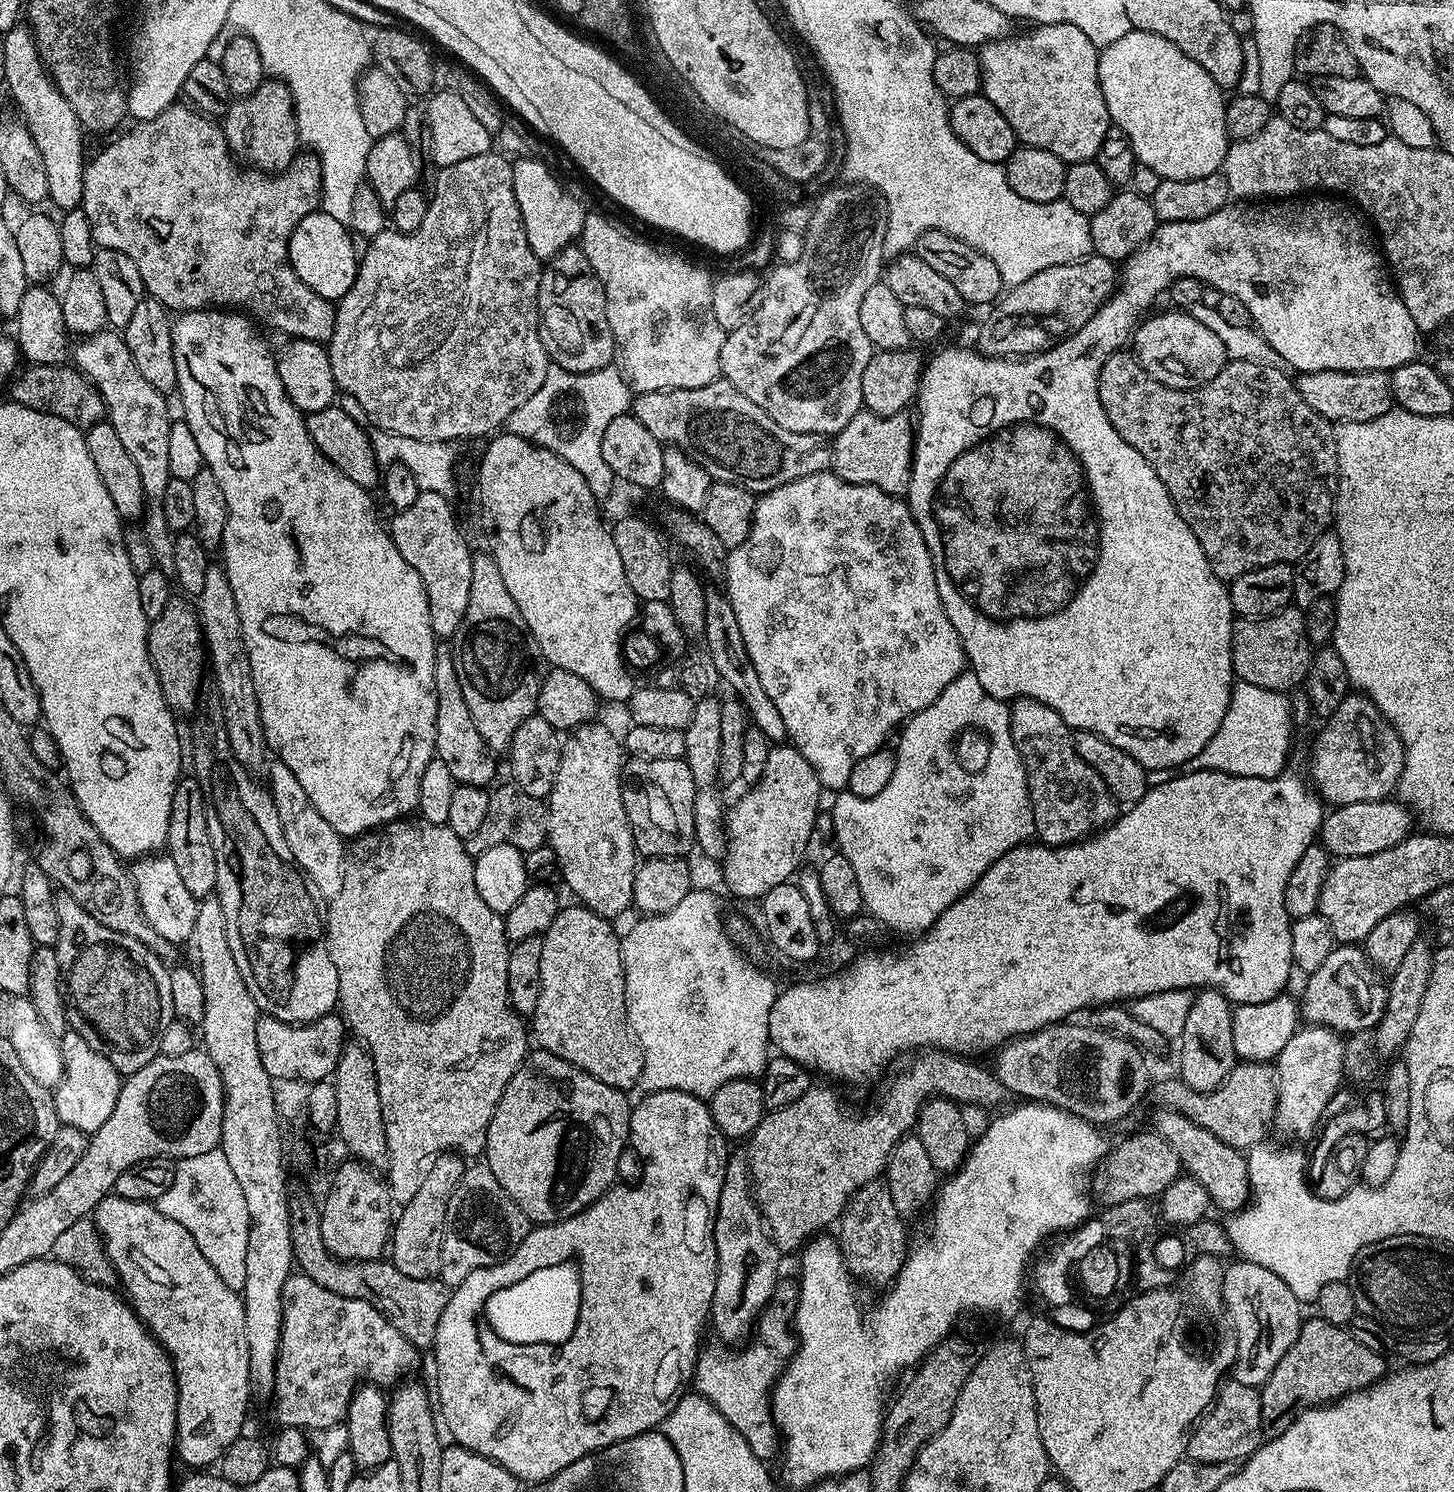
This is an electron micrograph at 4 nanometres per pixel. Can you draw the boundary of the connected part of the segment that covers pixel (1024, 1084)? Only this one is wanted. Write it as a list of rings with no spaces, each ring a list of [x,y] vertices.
[[[1076,1022],[1049,1024],[1046,1028],[1039,1028],[1037,1032],[1008,1041],[995,1053],[994,1075],[1013,1097],[1020,1096],[1016,1098],[1023,1098],[1028,1102],[1053,1104],[1055,1108],[1064,1108],[1067,1112],[1073,1112],[1100,1126],[1112,1124],[1115,1120],[1130,1115],[1139,1106],[1140,1099],[1150,1092],[1145,1053],[1130,1040],[1123,1040],[1097,1028],[1089,1028],[1083,1023],[1072,1023]]]

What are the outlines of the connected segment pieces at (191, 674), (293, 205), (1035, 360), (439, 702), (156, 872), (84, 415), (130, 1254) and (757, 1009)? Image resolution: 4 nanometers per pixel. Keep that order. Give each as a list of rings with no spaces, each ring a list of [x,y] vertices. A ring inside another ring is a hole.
[[[173,598],[166,610],[148,625],[148,657],[158,674],[162,698],[174,714],[192,712],[200,696],[200,683],[206,680],[206,645],[200,629],[200,613],[188,598]]]
[[[184,102],[172,104],[166,110],[162,110],[162,114],[149,120],[139,121],[135,127],[133,132],[121,131],[119,133],[121,136],[117,140],[112,141],[93,160],[91,157],[84,165],[84,203],[82,207],[90,222],[90,234],[94,238],[96,247],[118,250],[126,254],[126,258],[130,258],[130,262],[138,266],[138,274],[142,274],[145,293],[173,313],[193,312],[195,308],[219,306],[224,310],[239,310],[241,313],[250,314],[253,321],[261,320],[262,323],[269,324],[269,329],[285,332],[289,338],[328,341],[332,336],[336,321],[336,304],[322,298],[314,290],[310,290],[310,286],[306,286],[306,282],[302,282],[302,278],[294,274],[288,261],[288,243],[290,234],[294,234],[294,226],[298,226],[298,222],[302,222],[306,214],[320,208],[322,170],[315,155],[297,155],[292,164],[279,174],[268,175],[259,170],[239,172],[232,165],[234,156],[229,151],[223,127],[215,119],[204,116]]]
[[[1324,199],[1328,200],[1310,201],[1308,208],[1304,204],[1292,204],[1296,202],[1280,202],[1277,203],[1280,204],[1277,208],[1243,208],[1240,205],[1243,203],[1236,202],[1236,205],[1233,203],[1231,206],[1222,207],[1214,214],[1210,214],[1201,220],[1157,223],[1151,238],[1133,256],[1129,256],[1127,260],[1123,261],[1122,267],[1118,272],[1118,287],[1112,293],[1112,297],[1100,307],[1098,314],[1094,314],[1094,318],[1090,318],[1090,322],[1086,322],[1086,326],[1082,326],[1082,330],[1078,330],[1073,336],[1067,336],[1060,344],[1054,345],[1053,348],[1047,348],[1045,352],[1037,352],[1035,356],[1026,356],[1023,358],[989,358],[982,355],[978,350],[973,350],[971,347],[969,347],[970,349],[944,348],[929,364],[927,361],[923,365],[920,388],[915,398],[915,403],[917,405],[920,404],[920,417],[915,417],[914,420],[912,473],[910,474],[906,499],[914,522],[918,526],[918,530],[922,530],[922,538],[930,550],[930,558],[934,562],[934,578],[938,582],[938,594],[944,603],[946,618],[950,618],[954,630],[958,630],[958,638],[962,638],[964,653],[968,656],[967,667],[976,675],[978,682],[982,682],[982,690],[986,690],[986,694],[990,694],[994,698],[1005,702],[1019,700],[1022,696],[1042,702],[1046,706],[1050,706],[1050,710],[1054,710],[1054,714],[1058,714],[1058,718],[1062,718],[1062,722],[1066,722],[1069,728],[1076,732],[1093,732],[1094,734],[1098,734],[1106,742],[1118,746],[1118,750],[1126,750],[1126,754],[1130,754],[1130,758],[1137,760],[1145,770],[1151,770],[1153,768],[1176,770],[1175,768],[1179,764],[1180,767],[1187,765],[1188,761],[1194,760],[1206,746],[1206,742],[1210,742],[1210,738],[1214,738],[1214,730],[1218,730],[1218,726],[1222,726],[1222,718],[1226,718],[1226,706],[1230,706],[1232,685],[1234,683],[1234,673],[1232,671],[1232,626],[1234,623],[1234,613],[1232,611],[1230,588],[1225,581],[1220,580],[1210,570],[1210,562],[1206,562],[1206,554],[1202,554],[1202,546],[1198,546],[1198,538],[1194,538],[1194,530],[1190,530],[1190,526],[1186,526],[1186,522],[1178,514],[1178,510],[1174,506],[1174,502],[1170,498],[1170,494],[1166,490],[1162,478],[1158,478],[1158,474],[1154,474],[1150,462],[1146,462],[1146,458],[1142,458],[1142,454],[1138,454],[1138,450],[1134,450],[1134,446],[1130,446],[1130,442],[1126,442],[1122,438],[1122,434],[1118,434],[1118,430],[1114,430],[1110,418],[1106,418],[1106,410],[1102,410],[1102,398],[1098,398],[1098,374],[1102,370],[1106,358],[1110,358],[1110,354],[1121,351],[1127,345],[1124,343],[1127,340],[1129,343],[1133,339],[1142,317],[1149,311],[1147,308],[1159,296],[1161,299],[1165,295],[1172,281],[1178,278],[1186,278],[1187,276],[1192,276],[1194,279],[1202,281],[1209,289],[1217,288],[1217,293],[1233,296],[1243,302],[1246,310],[1250,310],[1252,323],[1256,331],[1262,333],[1266,338],[1266,342],[1270,342],[1270,346],[1278,353],[1281,361],[1289,369],[1296,368],[1295,371],[1297,373],[1317,372],[1318,370],[1391,373],[1392,369],[1403,364],[1409,364],[1412,360],[1417,359],[1416,336],[1418,337],[1418,329],[1416,323],[1414,322],[1414,318],[1410,318],[1410,310],[1406,310],[1406,306],[1402,302],[1393,277],[1390,275],[1390,269],[1384,259],[1383,251],[1377,245],[1376,248],[1372,245],[1372,236],[1374,237],[1373,229],[1369,227],[1365,217],[1355,207],[1352,207],[1353,209],[1343,208],[1342,205],[1335,204],[1332,201],[1335,199]]]
[[[444,642],[437,643],[436,646],[434,686],[436,687],[436,756],[442,762],[446,762],[457,784],[487,789],[496,776],[497,757],[488,751],[482,734],[478,734],[478,726],[474,726],[474,718],[470,718],[466,698],[462,698],[462,686],[458,686],[458,674],[451,647]]]
[[[148,854],[133,864],[136,865],[130,868],[130,875],[132,883],[136,885],[138,902],[142,906],[146,922],[150,922],[150,926],[154,926],[154,930],[162,934],[166,942],[174,946],[184,943],[187,945],[192,939],[198,901],[190,894],[190,890],[186,890],[174,862],[166,854]]]
[[[67,363],[34,364],[25,367],[11,381],[11,392],[11,399],[15,403],[49,412],[51,416],[62,418],[81,430],[87,430],[90,426],[101,423],[106,416],[104,400],[98,394],[98,390],[79,370]]]
[[[109,1194],[106,1199],[97,1206],[94,1213],[94,1223],[96,1229],[100,1231],[100,1238],[104,1242],[104,1254],[107,1263],[112,1263],[116,1267],[116,1276],[120,1279],[119,1287],[126,1293],[126,1299],[136,1312],[136,1317],[144,1323],[145,1328],[155,1336],[161,1348],[168,1354],[169,1360],[172,1361],[172,1371],[176,1374],[176,1447],[175,1455],[184,1464],[189,1464],[189,1469],[204,1470],[209,1466],[215,1465],[221,1454],[226,1450],[226,1446],[230,1446],[230,1442],[234,1442],[245,1431],[244,1419],[248,1416],[248,1396],[250,1397],[250,1354],[246,1346],[246,1318],[244,1317],[244,1301],[241,1293],[230,1290],[230,1286],[226,1286],[226,1282],[222,1282],[222,1278],[218,1278],[218,1270],[214,1270],[214,1266],[210,1266],[210,1262],[206,1262],[206,1257],[202,1255],[202,1250],[198,1250],[198,1242],[194,1242],[194,1238],[190,1234],[190,1230],[186,1230],[186,1226],[182,1226],[182,1222],[174,1222],[174,1218],[166,1218],[166,1214],[162,1214],[155,1203],[147,1200],[127,1200],[115,1194]]]
[[[699,888],[688,892],[674,910],[640,918],[622,936],[620,953],[624,959],[628,1026],[644,1051],[639,1087],[645,1093],[678,1090],[710,1098],[731,1080],[763,1077],[770,1059],[768,1023],[778,987],[732,945],[733,937],[728,935],[722,920],[720,924],[720,904],[715,894]]]

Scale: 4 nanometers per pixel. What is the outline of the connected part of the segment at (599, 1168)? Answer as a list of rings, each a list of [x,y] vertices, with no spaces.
[[[543,1050],[529,1051],[528,1057],[520,1063],[514,1078],[510,1078],[502,1098],[494,1106],[494,1118],[490,1118],[490,1126],[486,1134],[486,1146],[482,1156],[488,1165],[488,1169],[494,1174],[494,1178],[498,1178],[498,1186],[502,1186],[502,1190],[506,1190],[506,1194],[510,1194],[512,1201],[520,1207],[522,1214],[528,1216],[533,1225],[562,1222],[566,1218],[586,1210],[595,1200],[605,1196],[609,1188],[617,1183],[616,1167],[620,1164],[620,1155],[623,1154],[624,1147],[627,1149],[630,1144],[628,1135],[630,1103],[628,1104],[628,1100],[624,1096],[627,1095],[621,1089],[606,1086],[606,1082],[594,1078],[589,1072],[584,1072],[578,1066],[574,1066],[570,1062]]]

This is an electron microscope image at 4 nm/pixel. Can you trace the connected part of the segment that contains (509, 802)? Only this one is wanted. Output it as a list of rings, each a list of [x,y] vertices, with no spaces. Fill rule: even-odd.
[[[507,782],[501,788],[493,787],[488,792],[486,819],[474,834],[464,840],[464,848],[468,855],[475,858],[481,856],[490,846],[509,844],[527,854],[546,844],[548,839],[548,810],[544,800],[526,794],[515,783]]]

